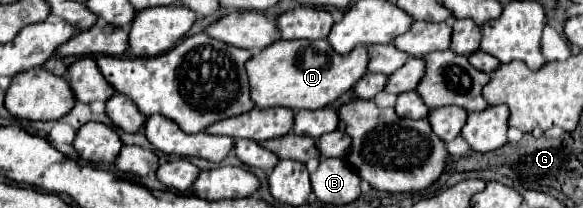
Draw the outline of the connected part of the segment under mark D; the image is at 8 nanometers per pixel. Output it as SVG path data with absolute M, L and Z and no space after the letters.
M277 40L269 48L261 50L255 54L247 64L247 74L249 74L249 86L251 86L251 100L255 102L257 108L273 108L273 106L285 106L291 110L317 110L333 104L341 94L349 92L367 72L367 46L355 46L351 54L337 54L327 40Z

